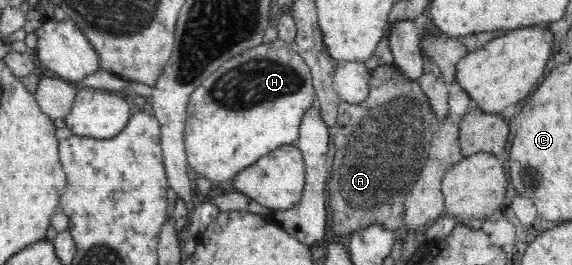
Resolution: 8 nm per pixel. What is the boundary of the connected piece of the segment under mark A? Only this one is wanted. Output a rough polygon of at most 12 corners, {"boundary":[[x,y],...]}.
{"boundary":[[374,69],[339,103],[328,241],[396,230],[440,120]]}

